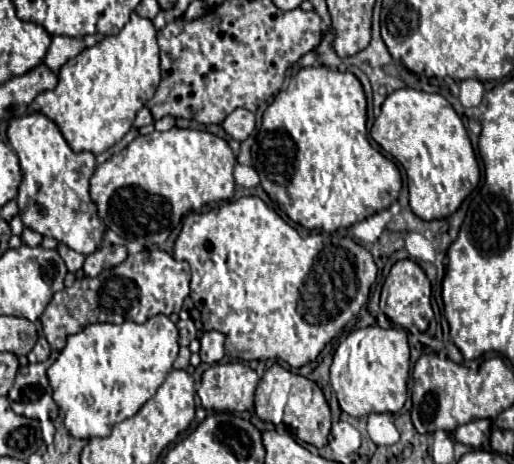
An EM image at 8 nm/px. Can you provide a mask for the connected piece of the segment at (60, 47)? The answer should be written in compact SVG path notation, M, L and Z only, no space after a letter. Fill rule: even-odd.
M55 35L43 63L45 63L51 71L59 71L61 65L65 65L71 57L79 55L83 49L93 47L99 39L103 39L103 35L85 35L85 37Z

